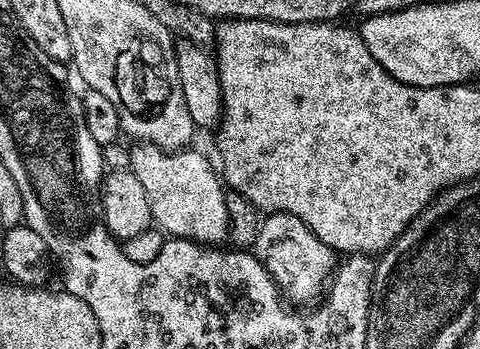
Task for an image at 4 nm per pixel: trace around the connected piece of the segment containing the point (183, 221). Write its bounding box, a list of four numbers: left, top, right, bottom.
[129,141,230,245]

